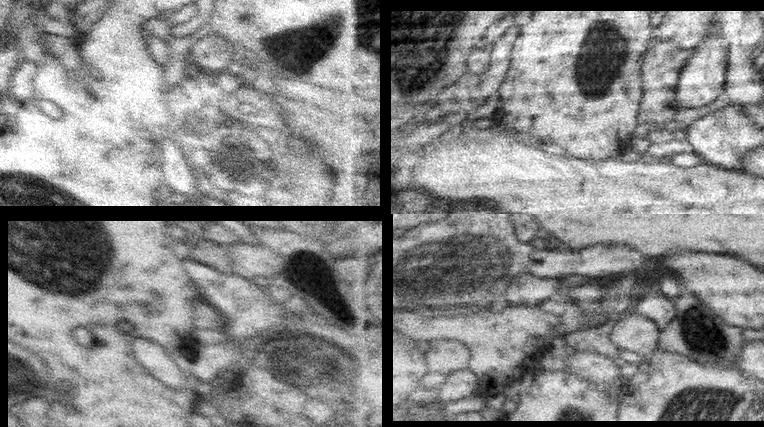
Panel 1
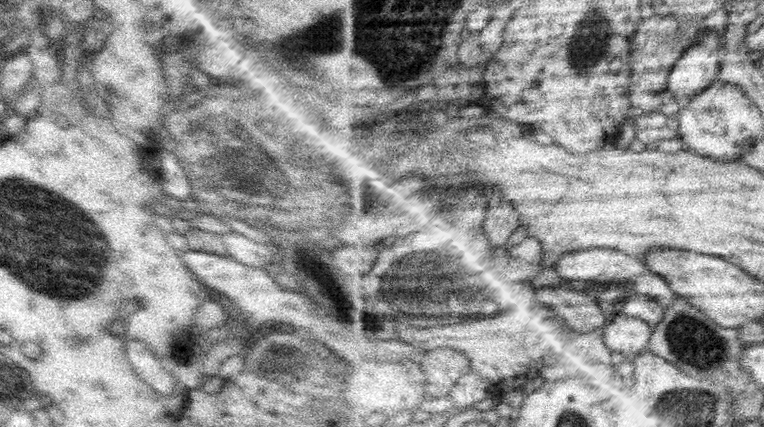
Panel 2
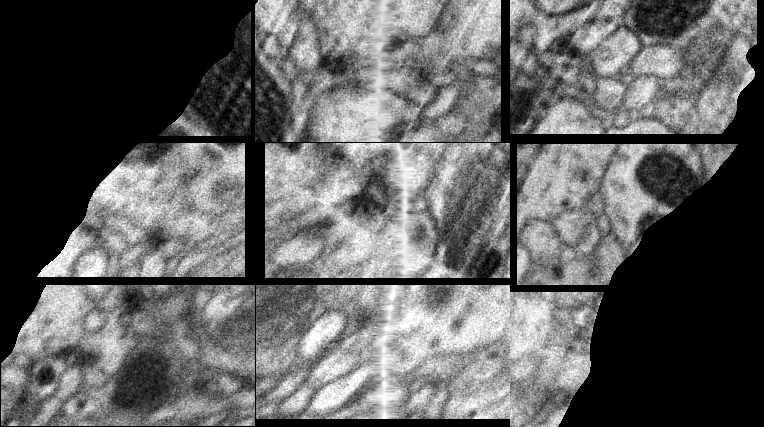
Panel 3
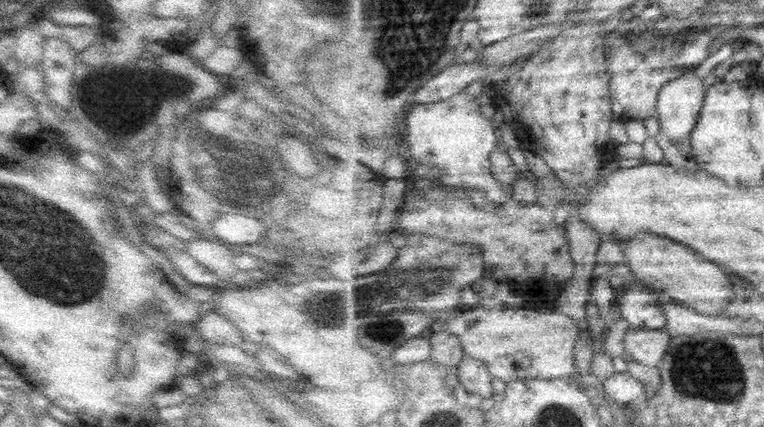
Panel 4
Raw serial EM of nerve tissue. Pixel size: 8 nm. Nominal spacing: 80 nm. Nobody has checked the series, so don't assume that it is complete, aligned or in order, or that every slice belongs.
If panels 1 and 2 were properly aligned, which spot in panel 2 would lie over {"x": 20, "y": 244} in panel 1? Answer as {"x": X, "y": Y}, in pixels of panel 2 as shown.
{"x": 14, "y": 239}

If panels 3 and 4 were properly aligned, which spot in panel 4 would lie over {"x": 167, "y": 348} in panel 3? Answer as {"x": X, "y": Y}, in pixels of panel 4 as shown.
{"x": 156, "y": 100}

